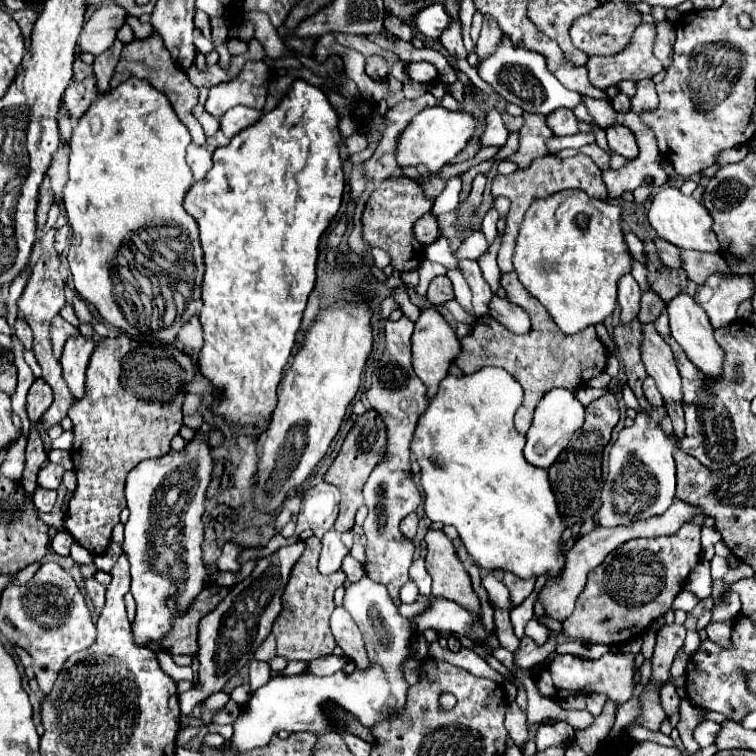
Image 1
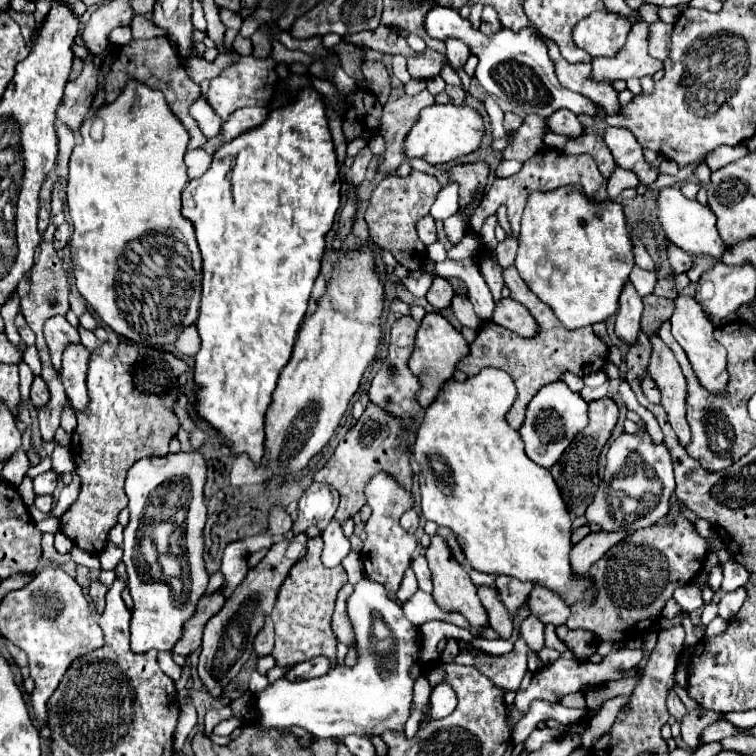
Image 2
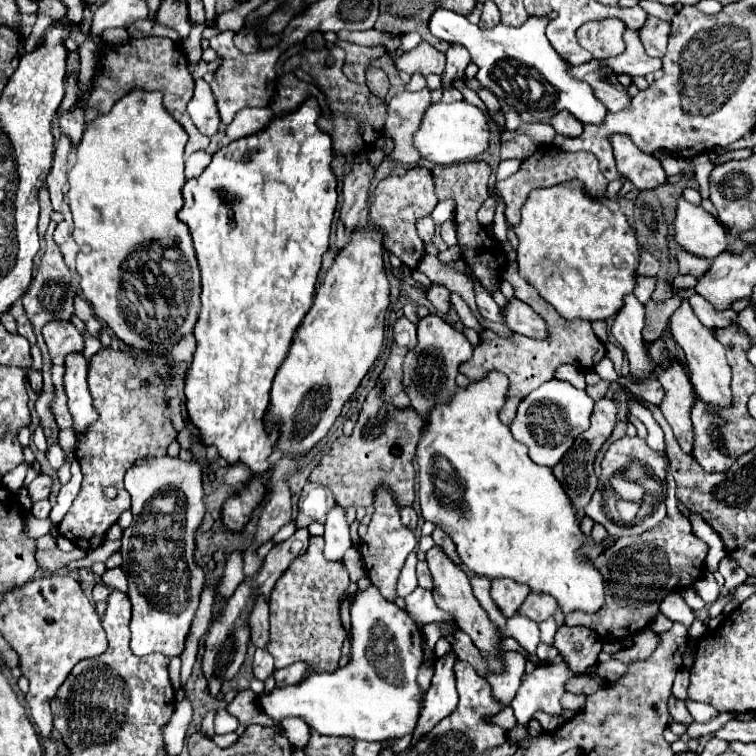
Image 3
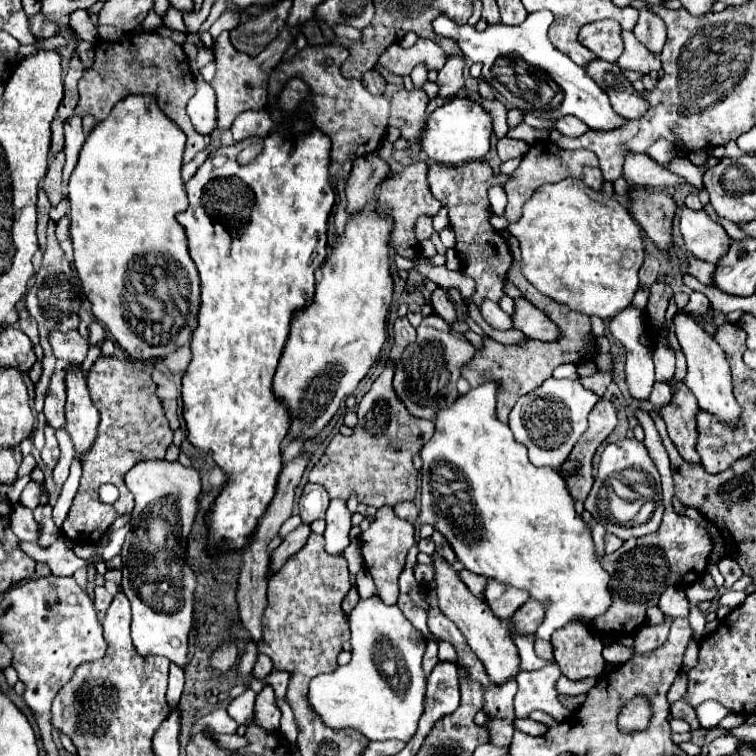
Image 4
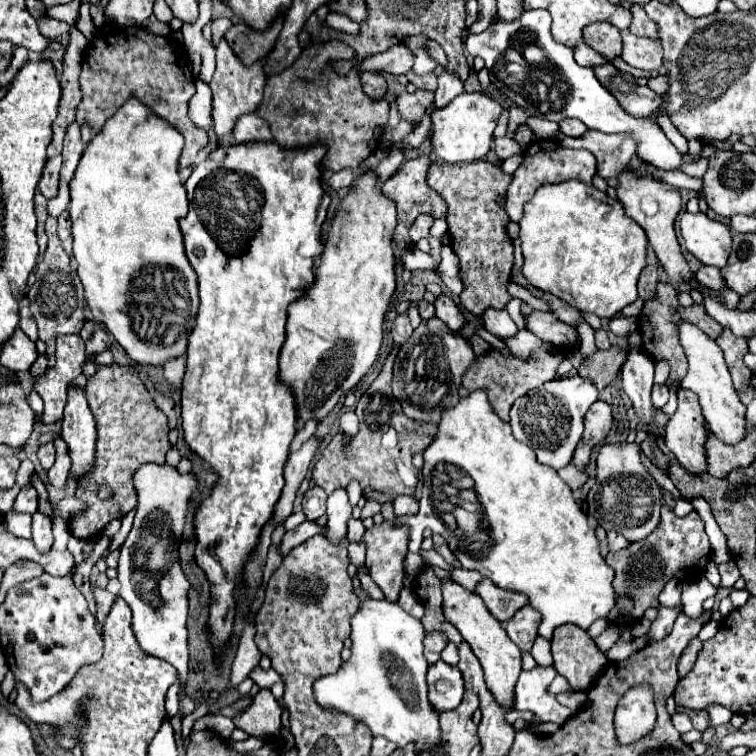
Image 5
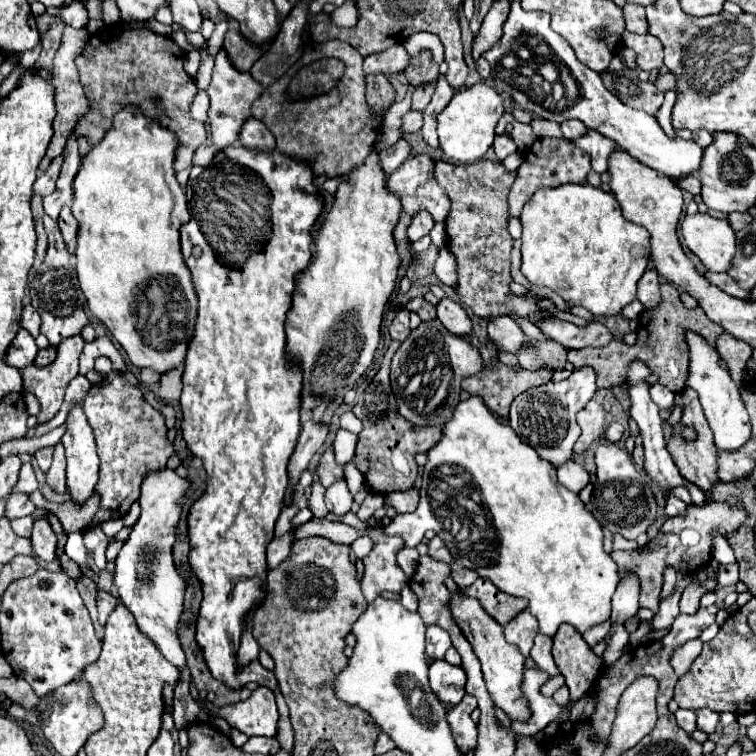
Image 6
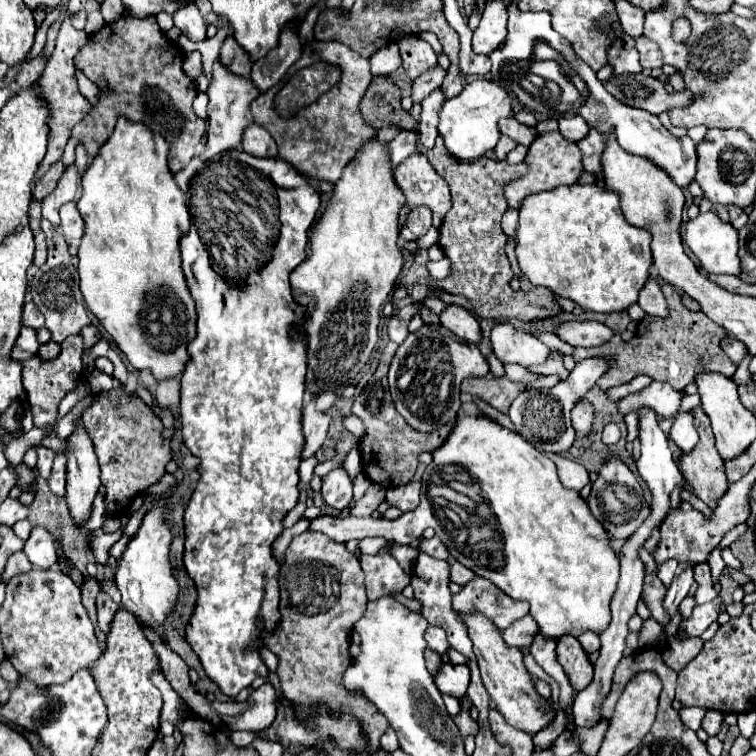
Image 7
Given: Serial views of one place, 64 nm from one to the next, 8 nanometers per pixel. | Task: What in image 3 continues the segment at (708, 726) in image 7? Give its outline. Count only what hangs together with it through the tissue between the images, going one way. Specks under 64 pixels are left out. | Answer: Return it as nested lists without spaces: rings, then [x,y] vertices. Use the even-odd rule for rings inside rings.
[[[670,696],[668,708],[670,708],[670,716],[674,718],[674,722],[682,722],[682,724],[690,724],[692,722],[692,716],[686,710],[686,704],[682,700],[676,700],[674,696]]]

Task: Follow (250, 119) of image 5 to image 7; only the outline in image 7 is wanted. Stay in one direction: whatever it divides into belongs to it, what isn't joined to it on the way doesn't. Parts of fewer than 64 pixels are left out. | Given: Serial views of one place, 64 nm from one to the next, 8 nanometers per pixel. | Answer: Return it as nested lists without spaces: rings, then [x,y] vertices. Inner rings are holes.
[[[250,124],[244,130],[242,148],[252,156],[266,156],[266,158],[276,158],[278,156],[276,142],[272,140],[270,132],[266,128],[260,128],[258,124]]]

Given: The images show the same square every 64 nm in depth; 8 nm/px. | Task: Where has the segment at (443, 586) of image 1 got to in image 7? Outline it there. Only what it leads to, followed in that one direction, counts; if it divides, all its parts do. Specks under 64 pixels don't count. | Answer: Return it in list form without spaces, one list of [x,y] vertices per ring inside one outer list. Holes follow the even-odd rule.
[[[470,612],[470,614],[460,614],[462,622],[466,624],[468,636],[474,644],[474,654],[478,658],[478,666],[480,666],[480,674],[482,674],[482,684],[488,692],[488,696],[492,698],[492,702],[496,704],[498,712],[504,716],[504,720],[518,728],[528,732],[530,736],[534,736],[538,730],[542,730],[548,722],[554,720],[554,714],[546,714],[542,712],[540,704],[546,702],[542,696],[536,694],[530,674],[524,668],[522,662],[522,652],[518,648],[508,648],[508,644],[504,644],[502,640],[502,632],[500,628],[492,626],[490,620],[480,614],[480,612]]]

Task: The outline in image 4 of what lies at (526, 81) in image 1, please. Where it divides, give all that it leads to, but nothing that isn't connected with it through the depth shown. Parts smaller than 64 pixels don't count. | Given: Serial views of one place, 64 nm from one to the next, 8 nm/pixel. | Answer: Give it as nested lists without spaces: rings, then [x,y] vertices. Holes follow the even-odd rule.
[[[538,10],[528,14],[528,18],[520,26],[494,24],[480,32],[470,24],[456,24],[456,20],[452,20],[450,16],[438,16],[432,22],[432,28],[440,36],[456,40],[464,56],[468,56],[472,62],[480,62],[482,78],[520,112],[544,116],[546,120],[558,120],[566,114],[572,114],[594,130],[610,130],[620,126],[624,118],[612,110],[608,96],[596,86],[592,78],[586,76],[586,72],[578,64],[574,64],[568,56],[564,56],[550,44],[546,34],[550,24],[552,14],[548,10]],[[550,80],[560,88],[562,98],[546,98],[550,96],[546,90],[546,84],[550,86]]]

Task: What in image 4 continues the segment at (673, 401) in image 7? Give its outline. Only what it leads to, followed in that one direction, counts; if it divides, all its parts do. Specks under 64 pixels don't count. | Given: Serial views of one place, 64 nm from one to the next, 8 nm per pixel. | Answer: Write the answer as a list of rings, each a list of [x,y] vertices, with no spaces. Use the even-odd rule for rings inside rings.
[[[656,382],[656,384],[654,384],[654,390],[652,390],[652,394],[650,394],[648,400],[650,400],[656,408],[662,406],[662,404],[666,404],[666,402],[670,400],[670,388],[668,388],[668,384],[666,384],[666,382]]]

